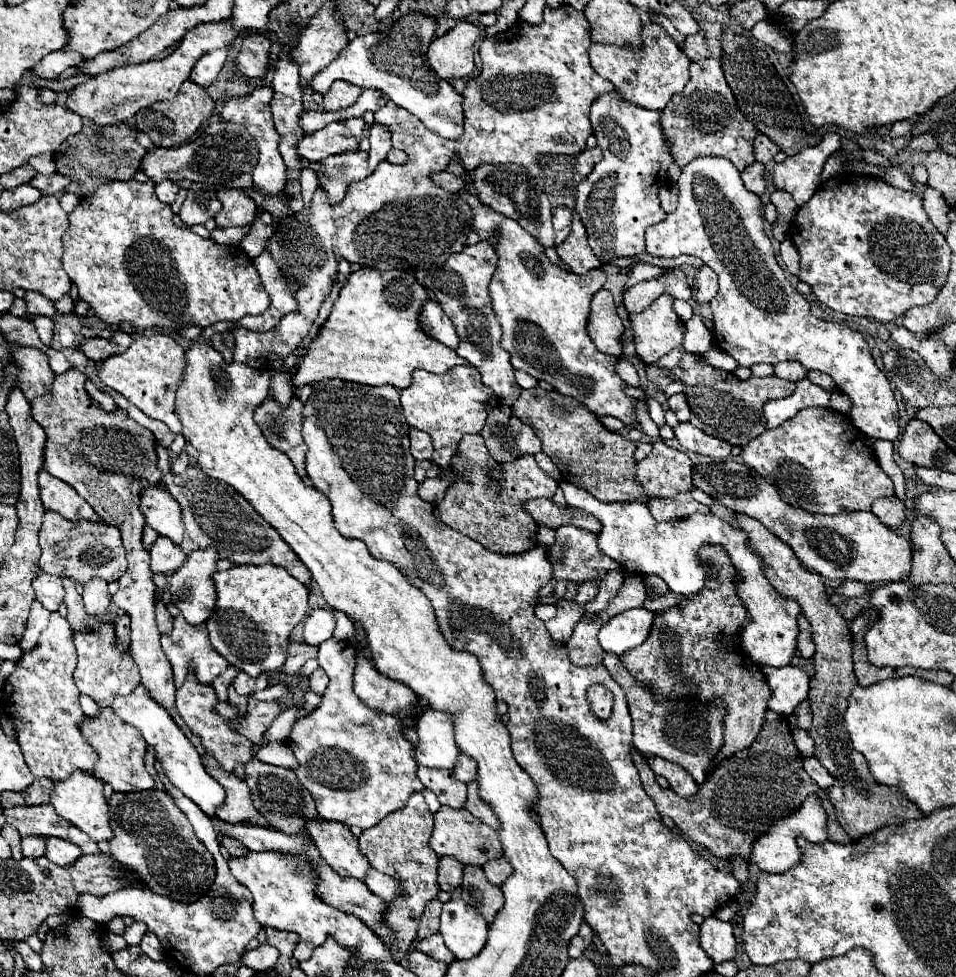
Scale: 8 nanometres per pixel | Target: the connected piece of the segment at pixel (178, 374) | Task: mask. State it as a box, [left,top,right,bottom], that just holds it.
[99,335,185,433]

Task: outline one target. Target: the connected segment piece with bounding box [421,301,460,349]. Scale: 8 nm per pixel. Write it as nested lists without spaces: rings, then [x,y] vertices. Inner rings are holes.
[[[427,301],[421,309],[421,323],[423,329],[449,348],[455,349],[458,347],[460,339],[455,333],[453,323],[449,321],[449,317],[443,315],[443,309],[439,307],[439,303],[435,301]]]

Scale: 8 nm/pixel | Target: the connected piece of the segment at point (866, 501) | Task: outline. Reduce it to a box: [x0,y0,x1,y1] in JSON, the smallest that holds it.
[741,407,895,515]

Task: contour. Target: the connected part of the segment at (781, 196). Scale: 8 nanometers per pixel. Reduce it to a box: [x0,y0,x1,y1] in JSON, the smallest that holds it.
[771,189,797,241]

